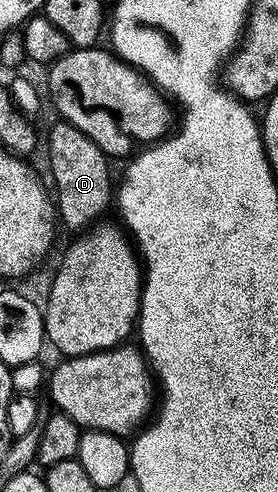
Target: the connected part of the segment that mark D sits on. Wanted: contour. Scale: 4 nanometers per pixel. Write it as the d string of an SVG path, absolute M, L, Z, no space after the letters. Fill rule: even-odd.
M55 121L52 125L51 132L45 135L45 147L46 143L47 155L51 158L51 179L56 187L53 199L57 204L58 218L62 226L64 223L69 230L75 231L71 233L86 232L104 218L107 206L113 203L113 179L111 183L108 156L92 139L85 137L81 129L62 121Z

